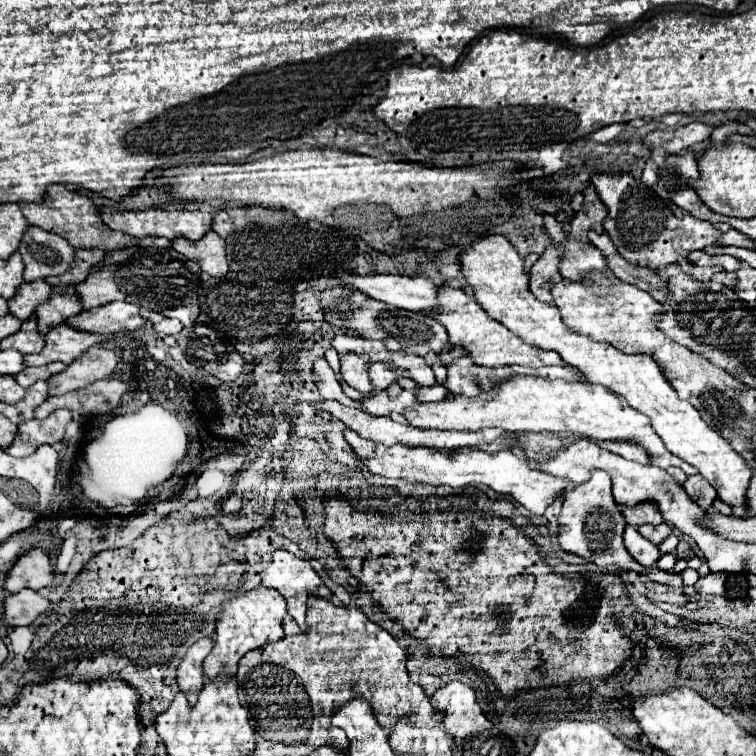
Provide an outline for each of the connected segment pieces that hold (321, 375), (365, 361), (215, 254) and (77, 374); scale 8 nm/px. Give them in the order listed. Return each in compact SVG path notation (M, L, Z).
M318 358L318 360L314 362L312 374L314 374L312 380L314 380L314 384L316 384L316 388L318 388L318 392L320 392L322 398L338 400L338 402L342 402L342 404L346 404L346 406L360 408L358 401L350 400L350 398L342 392L340 384L338 384L338 380L336 380L336 374L334 374L334 370L330 368L330 364L326 362L326 358Z
M342 354L340 356L340 364L342 364L342 376L344 380L358 392L362 394L370 394L372 392L372 382L368 376L368 368L370 368L370 358L366 354L358 356L358 354Z
M216 232L204 234L204 238L192 242L188 238L174 238L172 248L186 258L200 264L204 272L210 276L224 276L228 272L228 260L226 260L226 248L224 240Z
M92 346L92 350L86 350L84 354L80 354L80 358L76 358L76 362L66 366L66 370L46 380L48 394L50 396L68 394L84 386L90 386L96 380L108 378L114 372L116 362L118 358L112 350L104 346Z

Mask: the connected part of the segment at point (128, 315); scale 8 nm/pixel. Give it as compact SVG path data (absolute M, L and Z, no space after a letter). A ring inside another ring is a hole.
M108 302L108 306L96 306L92 310L82 310L76 318L68 318L68 326L74 330L110 334L118 330L136 330L146 320L138 314L140 306L128 302Z

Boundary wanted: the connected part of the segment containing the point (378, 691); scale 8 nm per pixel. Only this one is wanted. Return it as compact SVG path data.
M310 598L306 622L310 630L308 634L302 634L294 622L284 622L286 636L280 642L248 652L238 664L238 698L240 704L248 710L250 724L254 728L264 728L268 718L298 718L300 724L308 726L310 734L310 722L314 716L330 718L334 714L334 704L338 710L340 706L358 696L364 696L370 702L374 716L378 718L378 724L388 732L392 732L392 726L396 726L400 718L410 718L410 722L420 728L430 728L442 722L444 716L432 708L430 698L424 694L422 686L410 682L406 672L406 652L384 628L370 622L362 610L340 608L328 600Z

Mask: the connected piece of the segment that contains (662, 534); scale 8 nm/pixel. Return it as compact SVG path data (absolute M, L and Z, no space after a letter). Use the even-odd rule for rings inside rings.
M644 524L644 526L640 526L638 530L640 530L640 534L642 534L644 538L648 538L650 542L656 542L656 546L658 546L658 544L662 544L662 542L670 536L670 532L672 532L666 524L658 524L658 526Z

